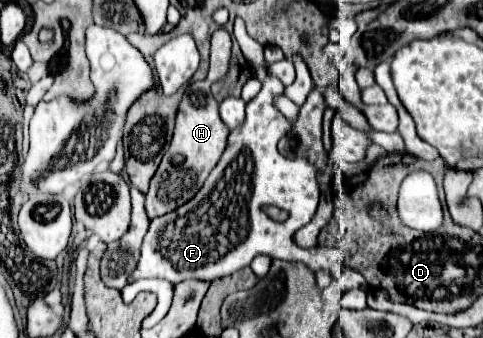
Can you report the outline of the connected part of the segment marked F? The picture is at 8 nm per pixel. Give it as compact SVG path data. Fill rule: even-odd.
M255 67L255 77L263 83L263 87L261 87L259 95L247 103L245 125L241 125L241 129L231 131L229 141L227 141L227 149L225 149L221 161L211 171L211 177L205 181L205 185L197 193L197 197L193 197L193 201L181 205L179 209L175 209L167 215L155 217L151 221L151 227L145 235L145 241L141 247L141 257L139 257L139 263L137 263L137 269L131 277L131 281L143 279L143 277L165 279L169 283L179 283L185 279L213 281L217 277L225 277L225 275L231 275L231 273L247 267L253 261L253 257L259 253L269 255L271 259L301 261L301 263L309 265L309 269L313 269L313 271L329 269L333 275L333 267L339 265L335 261L335 247L319 247L317 245L311 249L301 249L293 243L293 233L299 227L307 225L307 221L311 221L315 211L317 211L317 205L319 205L319 179L317 179L319 169L305 157L287 159L277 151L277 141L293 129L291 121L285 115L281 115L281 111L273 103L275 97L285 93L285 85L281 81L275 81L275 77L269 77L265 67ZM267 203L289 211L291 213L289 219L283 223L269 219L261 211L261 205L267 205Z

